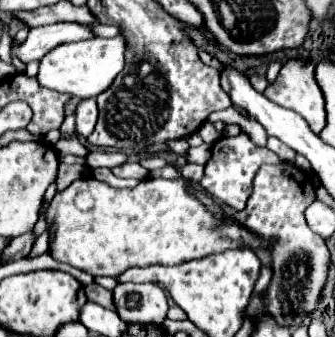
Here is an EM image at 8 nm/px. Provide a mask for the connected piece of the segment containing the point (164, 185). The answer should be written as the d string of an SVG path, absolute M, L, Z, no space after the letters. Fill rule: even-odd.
M84 176L74 180L64 192L58 192L48 210L46 220L56 224L56 236L50 244L50 254L76 266L92 276L112 276L118 278L130 266L150 266L150 264L180 264L194 258L204 258L212 252L220 252L226 248L268 248L270 244L262 238L252 236L252 232L242 226L218 222L196 198L186 192L184 180L162 180L162 178L146 178L136 188L112 188L92 176Z

